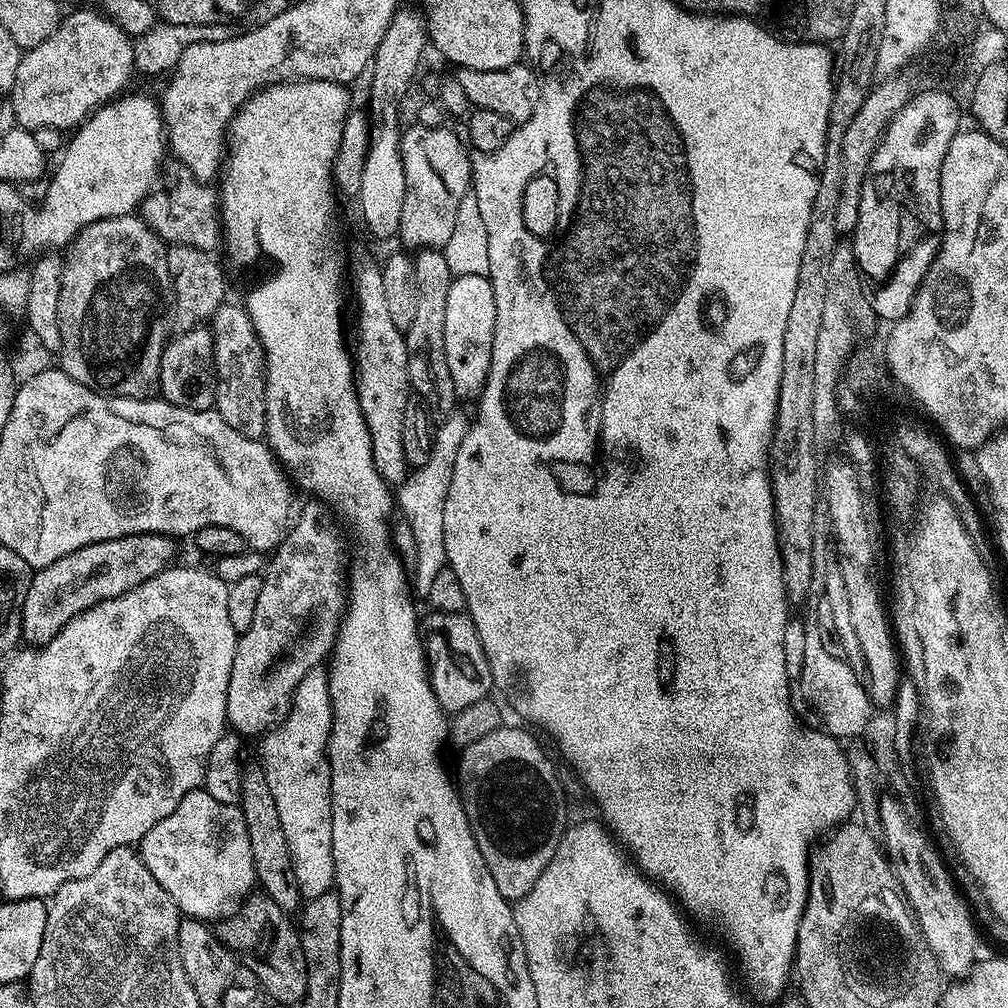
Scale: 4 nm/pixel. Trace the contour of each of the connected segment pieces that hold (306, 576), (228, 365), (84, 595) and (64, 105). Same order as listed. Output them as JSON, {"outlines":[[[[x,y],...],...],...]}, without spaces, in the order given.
{"outlines":[[[[312,502],[300,517],[295,517],[284,539],[267,561],[262,594],[254,610],[254,622],[250,630],[239,633],[234,666],[230,666],[226,724],[241,737],[259,737],[275,728],[287,716],[298,682],[302,682],[310,669],[321,667],[329,659],[332,645],[336,642],[336,632],[346,607],[346,556],[344,560],[344,544],[339,534],[330,525],[324,524],[323,510],[319,503]]],[[[231,302],[220,305],[210,321],[214,338],[214,366],[216,367],[216,402],[214,410],[226,422],[234,426],[238,434],[258,440],[264,436],[266,426],[266,402],[264,401],[264,347],[256,337],[254,322],[247,307]]],[[[134,534],[133,536],[123,536],[117,540],[107,540],[106,542],[94,542],[90,546],[82,546],[82,550],[74,550],[74,554],[66,554],[66,558],[58,558],[58,562],[50,562],[50,566],[38,568],[33,571],[32,581],[30,582],[30,590],[26,590],[26,602],[22,606],[22,636],[25,641],[29,640],[29,645],[39,646],[48,644],[50,638],[54,638],[66,626],[66,622],[70,622],[78,614],[82,614],[86,610],[90,610],[98,602],[109,600],[121,596],[123,592],[130,591],[134,586],[138,586],[142,582],[146,582],[150,578],[154,578],[159,572],[163,572],[165,568],[173,563],[172,560],[176,556],[177,541],[170,536],[159,536],[158,534]]],[[[80,8],[63,17],[60,25],[38,46],[27,49],[18,62],[18,74],[14,77],[14,86],[10,93],[15,123],[21,128],[35,130],[50,126],[61,130],[72,130],[84,123],[97,108],[117,99],[136,68],[136,49],[133,37],[124,33],[103,11],[92,8]]]]}

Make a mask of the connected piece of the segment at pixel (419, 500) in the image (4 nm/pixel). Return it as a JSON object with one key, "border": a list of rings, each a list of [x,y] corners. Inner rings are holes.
{"border":[[[463,410],[454,411],[443,417],[435,425],[432,449],[426,466],[415,469],[398,488],[398,512],[410,526],[410,530],[414,530],[416,543],[416,569],[411,569],[410,572],[410,588],[417,597],[420,595],[420,598],[428,597],[435,575],[438,574],[438,570],[445,568],[448,562],[442,534],[442,510],[446,510],[446,494],[450,490],[450,478],[454,474],[454,458],[458,458],[458,446],[462,446],[466,438],[469,423],[470,416]]]}

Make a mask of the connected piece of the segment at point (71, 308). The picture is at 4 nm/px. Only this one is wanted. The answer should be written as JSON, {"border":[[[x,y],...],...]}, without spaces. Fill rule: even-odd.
{"border":[[[139,215],[115,216],[94,222],[86,226],[72,239],[66,249],[64,259],[64,273],[62,274],[62,294],[58,302],[58,318],[60,319],[60,350],[58,353],[59,367],[74,382],[82,382],[82,386],[92,388],[96,392],[103,392],[106,396],[134,396],[143,393],[143,388],[148,388],[157,383],[160,378],[160,359],[170,339],[170,317],[174,312],[172,302],[172,279],[168,269],[168,248],[159,234],[153,230]]]}

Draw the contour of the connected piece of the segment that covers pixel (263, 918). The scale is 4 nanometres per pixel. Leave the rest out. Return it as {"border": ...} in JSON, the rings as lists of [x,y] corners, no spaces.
{"border":[[[253,894],[234,918],[219,925],[218,935],[229,952],[244,956],[243,967],[250,969],[266,997],[280,1004],[299,1005],[306,994],[306,954],[302,954],[299,927],[289,913],[283,912],[269,896]]]}

